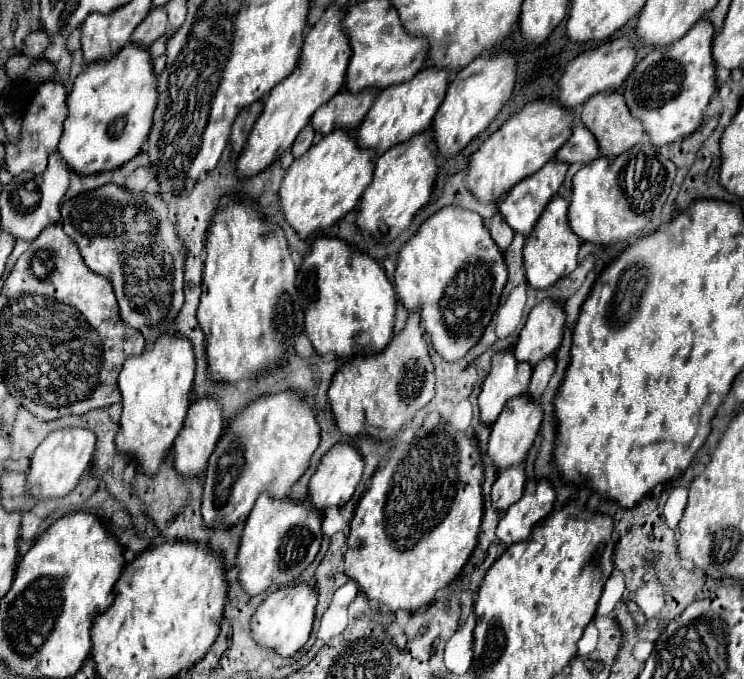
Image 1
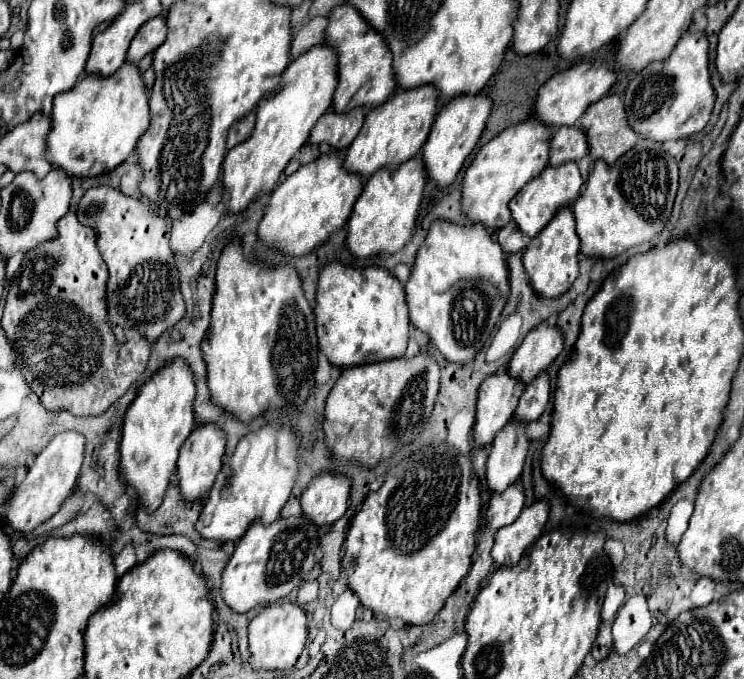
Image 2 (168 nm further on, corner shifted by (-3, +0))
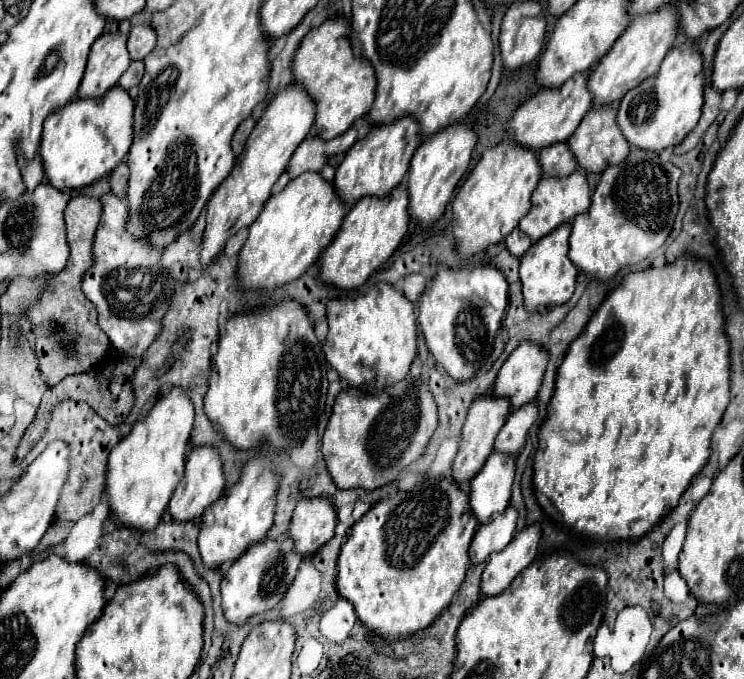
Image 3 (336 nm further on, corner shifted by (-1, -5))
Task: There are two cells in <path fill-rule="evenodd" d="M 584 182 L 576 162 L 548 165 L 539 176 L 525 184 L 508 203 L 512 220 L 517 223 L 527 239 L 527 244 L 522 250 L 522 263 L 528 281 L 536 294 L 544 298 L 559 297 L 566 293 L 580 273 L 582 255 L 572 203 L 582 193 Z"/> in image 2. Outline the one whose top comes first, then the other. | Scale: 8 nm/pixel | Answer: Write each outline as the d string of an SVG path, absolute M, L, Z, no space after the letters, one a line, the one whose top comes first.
M568 161L557 166L548 165L539 176L525 184L508 203L512 220L517 223L525 239L533 238L542 231L560 207L572 206L582 193L584 182L576 162Z
M572 206L560 207L542 231L539 231L535 237L527 239L522 253L522 263L528 275L528 281L536 294L544 298L554 298L566 293L577 280L582 257Z

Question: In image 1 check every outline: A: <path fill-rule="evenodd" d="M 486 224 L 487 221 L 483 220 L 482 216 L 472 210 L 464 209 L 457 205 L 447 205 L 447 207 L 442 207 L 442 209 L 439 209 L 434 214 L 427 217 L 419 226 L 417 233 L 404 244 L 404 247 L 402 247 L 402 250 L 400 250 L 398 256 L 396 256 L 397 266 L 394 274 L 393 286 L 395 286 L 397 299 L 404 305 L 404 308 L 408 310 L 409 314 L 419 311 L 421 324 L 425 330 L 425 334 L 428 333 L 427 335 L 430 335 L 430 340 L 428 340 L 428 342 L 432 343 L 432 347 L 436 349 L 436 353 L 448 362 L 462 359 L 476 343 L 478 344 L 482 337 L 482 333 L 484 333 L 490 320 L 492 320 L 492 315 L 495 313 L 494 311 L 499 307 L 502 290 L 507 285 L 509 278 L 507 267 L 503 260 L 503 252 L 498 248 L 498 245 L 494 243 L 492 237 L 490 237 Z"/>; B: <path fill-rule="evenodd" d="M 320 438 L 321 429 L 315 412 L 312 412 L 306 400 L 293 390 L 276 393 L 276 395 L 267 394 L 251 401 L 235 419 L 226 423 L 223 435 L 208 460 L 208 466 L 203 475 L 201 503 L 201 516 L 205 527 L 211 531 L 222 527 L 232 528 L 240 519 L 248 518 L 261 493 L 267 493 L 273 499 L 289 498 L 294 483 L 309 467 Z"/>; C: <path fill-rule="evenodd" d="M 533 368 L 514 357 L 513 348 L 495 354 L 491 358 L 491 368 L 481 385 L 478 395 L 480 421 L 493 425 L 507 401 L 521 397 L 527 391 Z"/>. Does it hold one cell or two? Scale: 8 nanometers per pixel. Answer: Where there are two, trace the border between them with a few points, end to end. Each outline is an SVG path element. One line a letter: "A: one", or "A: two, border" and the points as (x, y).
A: one
B: one
C: one

